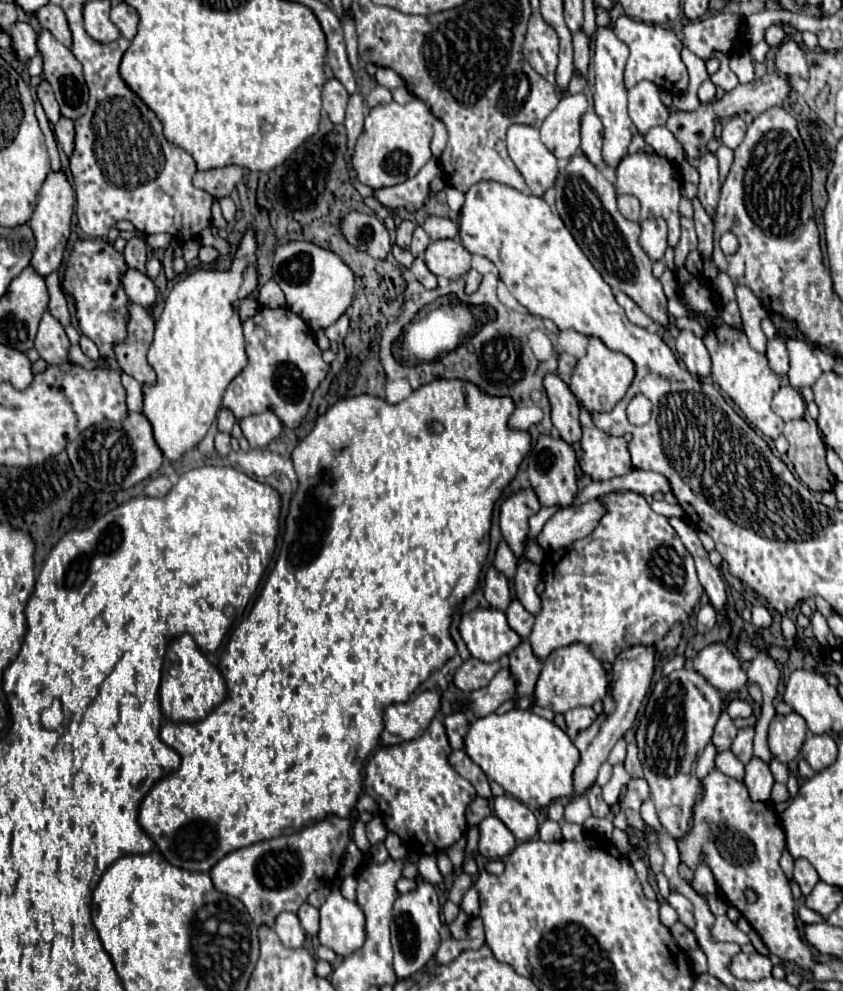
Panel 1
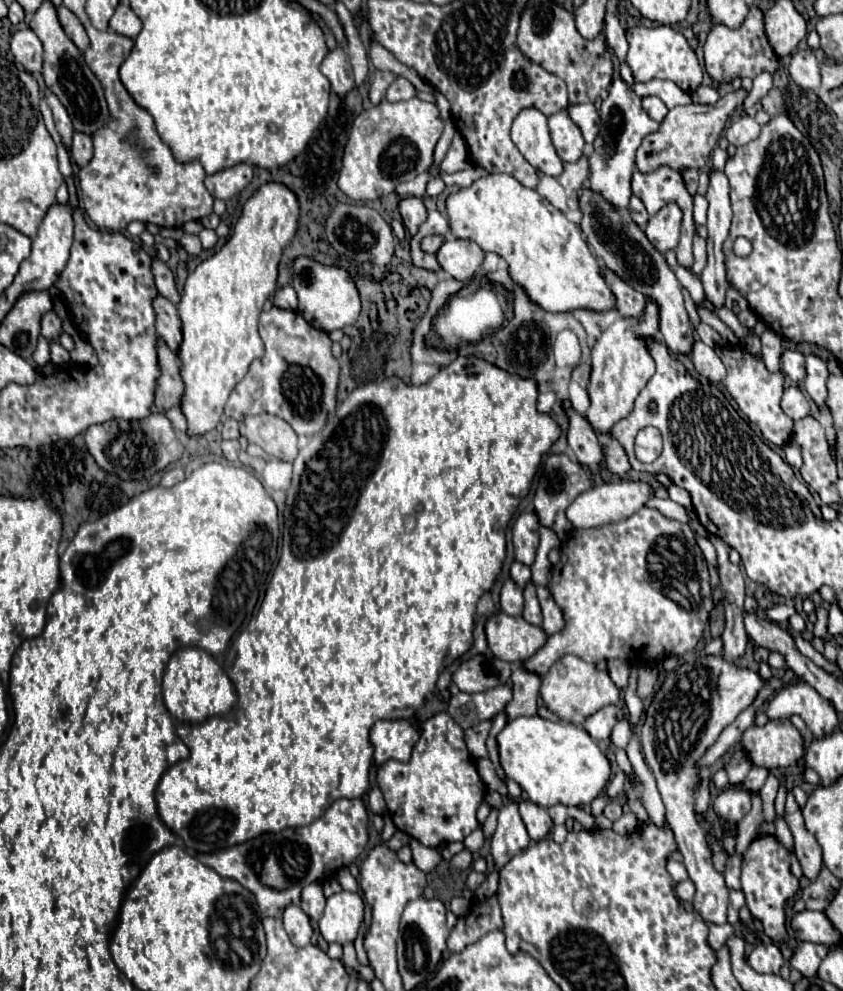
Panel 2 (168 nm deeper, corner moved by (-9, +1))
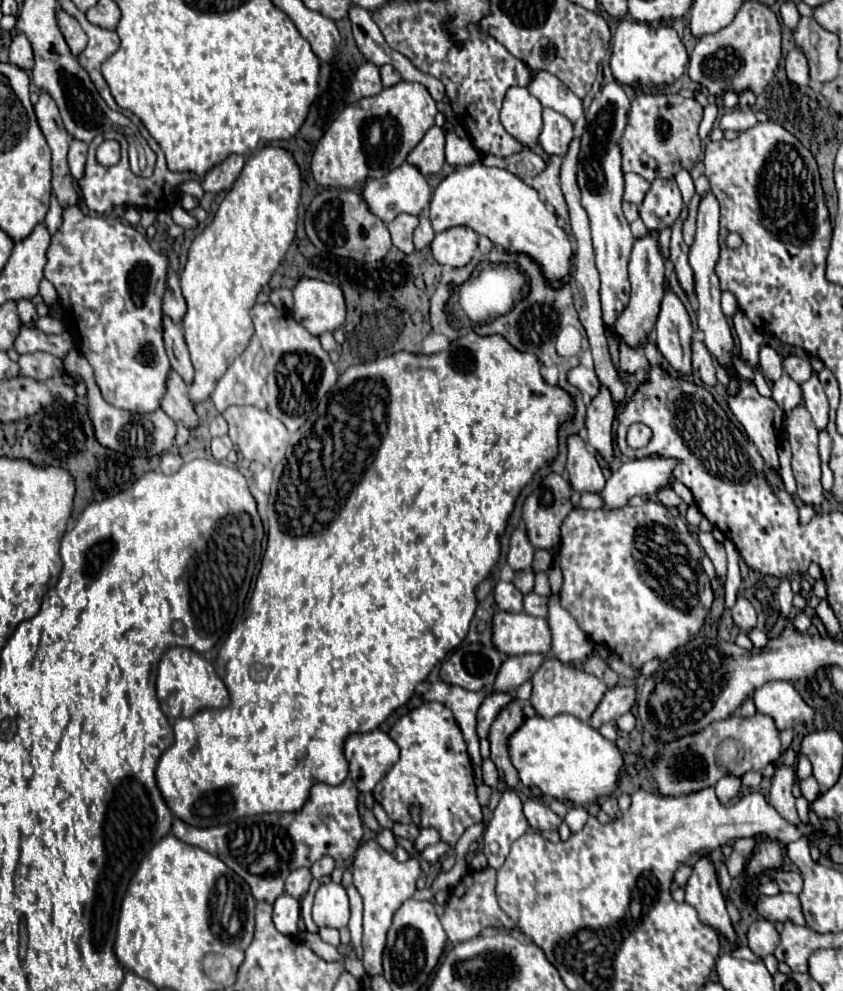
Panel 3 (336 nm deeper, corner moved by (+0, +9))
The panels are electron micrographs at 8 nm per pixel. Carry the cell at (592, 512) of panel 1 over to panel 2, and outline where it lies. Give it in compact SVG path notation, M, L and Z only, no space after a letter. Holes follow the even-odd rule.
M619 481L619 483L603 483L587 489L581 493L567 509L567 519L573 523L575 529L587 529L587 527L601 527L607 523L623 521L631 517L635 511L645 507L649 501L651 485L645 481Z

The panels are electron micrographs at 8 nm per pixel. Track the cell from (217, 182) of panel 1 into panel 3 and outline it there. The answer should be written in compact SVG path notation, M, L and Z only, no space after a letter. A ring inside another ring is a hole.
M230 155L228 159L224 159L220 165L212 167L202 179L200 185L204 191L210 193L220 193L228 187L232 187L232 183L236 181L236 177L240 175L244 167L244 157L242 155Z

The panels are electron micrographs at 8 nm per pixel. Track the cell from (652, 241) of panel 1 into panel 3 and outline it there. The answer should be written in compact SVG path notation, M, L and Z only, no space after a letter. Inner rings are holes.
M656 179L652 181L652 187L646 193L644 203L640 205L640 219L644 221L650 233L658 233L670 227L678 219L682 205L684 203L682 203L676 181Z

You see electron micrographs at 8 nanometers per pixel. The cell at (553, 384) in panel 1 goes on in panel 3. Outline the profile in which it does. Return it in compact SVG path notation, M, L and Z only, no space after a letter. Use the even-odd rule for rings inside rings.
M568 435L568 479L576 491L596 493L604 487L606 479L598 465L596 455L588 449L586 441L580 435Z

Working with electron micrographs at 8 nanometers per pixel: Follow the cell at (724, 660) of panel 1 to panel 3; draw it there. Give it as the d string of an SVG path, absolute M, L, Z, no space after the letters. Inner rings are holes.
M700 533L700 545L704 549L704 553L710 557L710 561L714 563L714 569L716 569L716 575L718 579L724 583L726 581L726 551L724 551L724 545L718 543L712 533Z

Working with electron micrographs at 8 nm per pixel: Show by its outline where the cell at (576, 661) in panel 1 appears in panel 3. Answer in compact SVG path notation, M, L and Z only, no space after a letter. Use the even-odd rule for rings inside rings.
M556 657L544 659L544 663L540 665L540 669L534 673L532 677L532 697L530 703L536 709L536 713L540 717L556 717L560 713L568 713L578 717L580 721L588 723L592 711L596 709L596 705L600 703L600 699L606 693L606 683L586 671L582 671L580 667L572 665L572 663L562 663Z

